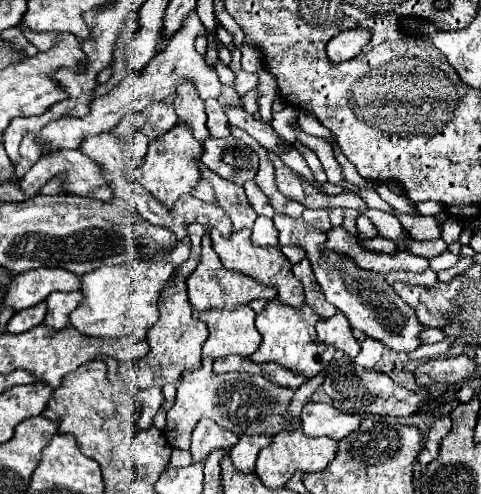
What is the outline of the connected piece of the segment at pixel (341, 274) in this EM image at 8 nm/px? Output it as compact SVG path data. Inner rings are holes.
M274 216L272 220L278 230L280 246L296 244L306 250L306 256L312 262L314 276L316 276L326 300L330 304L334 304L348 318L348 322L354 328L358 328L366 336L382 342L384 346L388 346L396 352L412 352L422 344L420 332L424 328L420 326L420 320L416 318L414 310L394 292L394 288L390 288L386 284L386 280L380 274L360 270L358 266L354 266L354 262L350 258L340 256L330 250L324 250L324 242L326 242L324 232L308 226L308 222L304 222L302 218L292 220L286 216Z

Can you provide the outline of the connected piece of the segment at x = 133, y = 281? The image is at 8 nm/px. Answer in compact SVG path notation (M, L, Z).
M178 242L172 252L168 252L164 258L154 258L154 260L134 260L134 264L124 264L124 266L102 266L96 268L88 274L82 276L82 296L84 300L80 306L70 314L70 326L76 328L78 332L86 336L94 336L100 340L110 340L110 338L124 338L124 336L134 336L138 340L146 338L146 332L152 328L152 324L158 320L158 294L170 274L174 272L176 266L180 266L184 260L188 260L190 254L190 242Z

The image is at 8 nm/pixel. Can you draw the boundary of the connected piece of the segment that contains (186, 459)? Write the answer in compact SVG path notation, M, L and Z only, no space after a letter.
M172 450L172 458L170 458L170 468L184 468L184 466L190 466L192 464L192 458L190 458L190 452L188 450Z

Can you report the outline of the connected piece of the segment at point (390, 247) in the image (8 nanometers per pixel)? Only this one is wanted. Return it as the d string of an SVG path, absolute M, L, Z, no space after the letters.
M378 234L370 240L359 240L360 244L366 249L377 253L393 253L397 250L397 246L391 240L384 238Z

